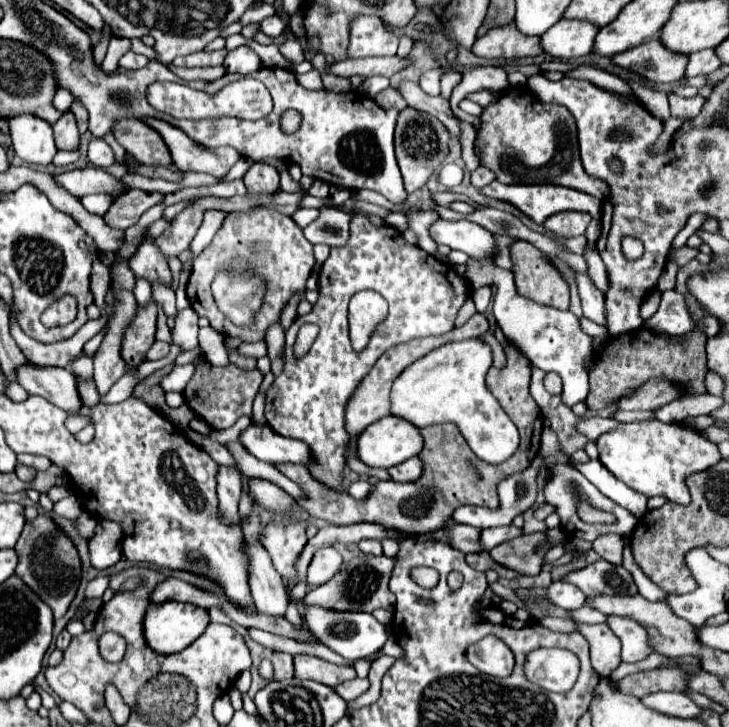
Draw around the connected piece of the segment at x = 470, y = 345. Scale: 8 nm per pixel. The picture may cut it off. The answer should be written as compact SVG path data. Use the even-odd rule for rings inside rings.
M472 337L446 343L426 357L414 361L392 385L392 415L414 425L454 423L460 427L468 447L486 463L502 463L518 449L518 429L502 411L500 403L488 391L484 377L492 367L492 349L488 343Z

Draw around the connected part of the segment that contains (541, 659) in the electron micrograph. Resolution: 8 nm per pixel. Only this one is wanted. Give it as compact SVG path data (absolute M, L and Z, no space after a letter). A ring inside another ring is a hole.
M536 649L526 659L526 677L546 691L564 693L578 677L578 659L564 649Z

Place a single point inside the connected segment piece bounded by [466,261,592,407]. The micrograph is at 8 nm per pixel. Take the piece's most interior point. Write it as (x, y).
(551, 340)

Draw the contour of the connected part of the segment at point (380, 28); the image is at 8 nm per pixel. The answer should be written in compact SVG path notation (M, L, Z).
M358 15L350 23L348 59L396 55L398 37L378 17Z

